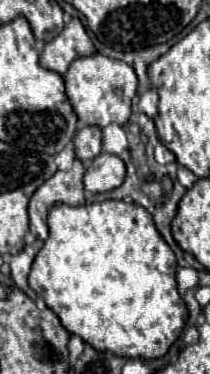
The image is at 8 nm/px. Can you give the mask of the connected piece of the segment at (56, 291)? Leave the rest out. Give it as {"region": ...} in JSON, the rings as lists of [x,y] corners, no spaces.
{"region":[[[104,200],[84,206],[54,204],[48,214],[50,236],[34,258],[28,276],[30,288],[44,298],[62,326],[98,350],[110,350],[124,358],[162,358],[180,336],[188,310],[176,286],[176,256],[156,230],[152,216],[124,200]]]}

